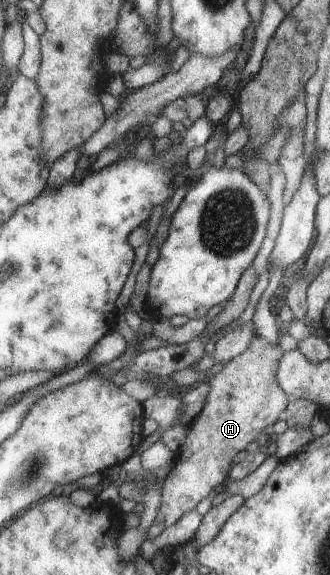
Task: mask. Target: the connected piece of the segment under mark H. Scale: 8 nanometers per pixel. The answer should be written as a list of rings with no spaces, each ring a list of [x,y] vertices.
[[[256,335],[239,356],[228,360],[220,372],[209,380],[210,391],[206,395],[205,404],[192,422],[187,424],[188,433],[184,445],[175,454],[176,459],[171,472],[163,483],[163,498],[156,520],[162,520],[165,529],[174,525],[186,512],[194,510],[202,499],[211,497],[222,489],[228,481],[234,457],[266,432],[266,428],[273,427],[276,422],[280,421],[278,417],[287,408],[289,402],[289,397],[280,387],[277,378],[277,369],[283,355],[284,352],[278,343],[270,343],[265,338]]]

